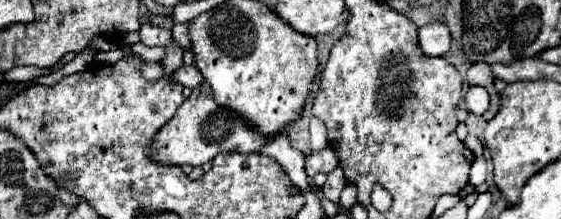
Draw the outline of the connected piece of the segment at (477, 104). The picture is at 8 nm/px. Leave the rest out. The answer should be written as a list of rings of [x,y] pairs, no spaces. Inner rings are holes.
[[[479,85],[471,86],[466,92],[466,105],[468,111],[474,115],[486,113],[486,109],[490,107],[490,95],[486,88]]]

